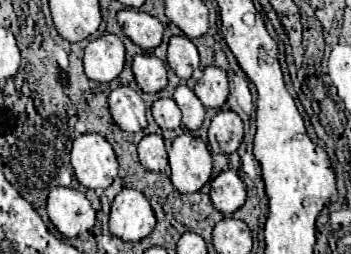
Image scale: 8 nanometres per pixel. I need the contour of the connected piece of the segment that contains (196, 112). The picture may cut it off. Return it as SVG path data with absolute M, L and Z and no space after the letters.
M180 84L174 92L174 100L182 112L182 124L188 130L198 130L204 122L204 114L206 108L202 106L202 102L196 98L196 94L192 92L192 88L188 88L186 84Z

